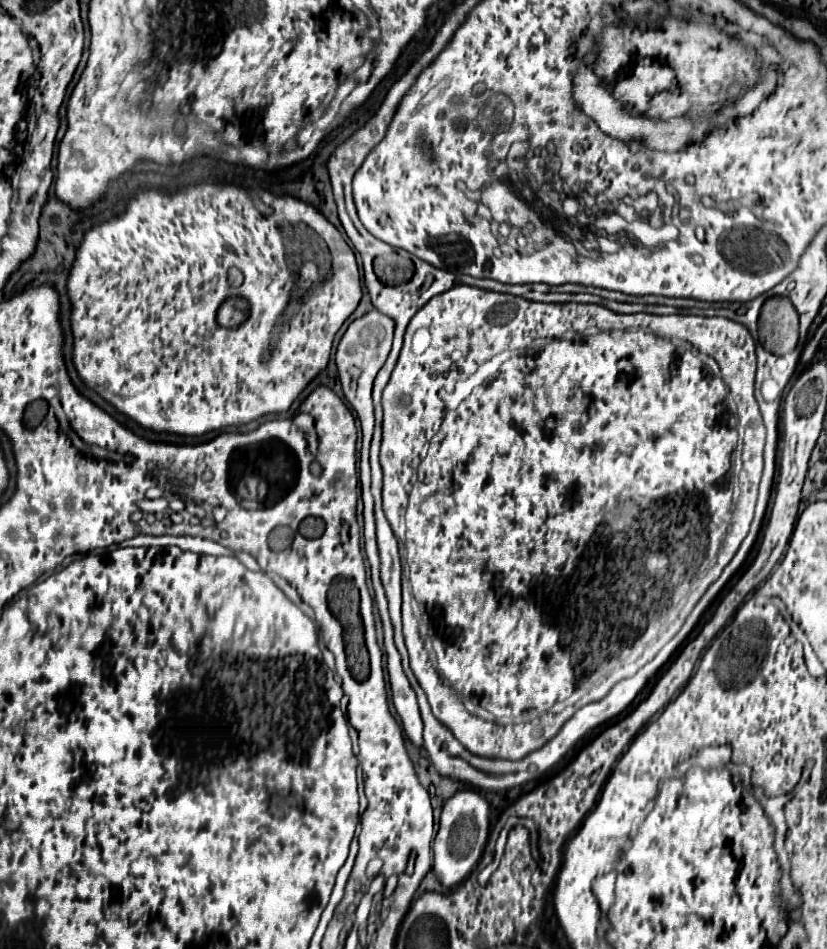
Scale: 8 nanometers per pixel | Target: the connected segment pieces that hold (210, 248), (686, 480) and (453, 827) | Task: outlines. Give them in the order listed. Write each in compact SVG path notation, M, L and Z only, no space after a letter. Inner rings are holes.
M199 183L199 185L195 185L195 187L187 187L187 189L181 189L179 193L165 193L165 191L139 191L137 195L135 195L135 199L129 203L129 207L127 207L127 211L123 213L123 217L117 217L117 219L111 219L111 221L107 221L107 223L103 223L103 225L99 225L99 227L93 227L87 235L85 235L85 239L83 239L83 243L81 243L81 247L77 249L77 259L75 259L75 263L73 263L73 269L71 269L71 275L69 275L69 283L67 283L67 291L69 291L69 299L71 299L71 305L73 305L73 311L71 311L71 331L73 331L73 363L75 363L75 367L77 367L77 373L79 373L79 377L89 385L89 387L93 387L103 399L107 399L111 405L115 405L121 413L125 413L127 417L131 417L133 421L137 421L139 425L143 425L145 429L153 429L153 431L169 431L169 433L179 433L179 435L203 435L203 433L207 433L207 431L219 431L219 429L223 429L223 427L227 427L227 425L243 425L243 423L249 423L249 421L253 421L253 419L259 419L261 415L267 415L267 413L283 413L283 411L287 411L289 407L291 407L291 403L293 403L293 399L307 387L307 383L321 371L321 369L325 369L327 367L327 361L329 361L329 353L331 353L331 345L333 345L333 337L335 337L335 333L339 331L339 327L345 323L345 319L355 311L355 307L359 305L359 301L361 301L361 281L359 281L359 271L357 271L357 263L355 263L355 253L351 251L351 247L345 243L345 239L341 237L341 233L315 209L315 207L311 207L311 205L307 205L307 203L303 203L303 201L297 201L297 199L291 199L291 197L273 197L273 195L265 195L265 199L261 199L261 203L263 205L259 205L259 207L253 207L253 209L249 209L245 203L243 203L243 191L239 191L237 187L205 187L205 183ZM297 223L305 223L307 227L311 227L311 229L317 229L317 233L319 233L319 237L323 237L323 241L327 243L327 247L329 247L329 251L331 251L331 265L333 265L333 277L327 279L321 279L319 283L313 283L313 281L317 281L317 277L319 277L318 269L315 269L315 265L311 265L313 262L305 263L301 269L299 269L299 281L295 281L293 279L291 273L289 273L289 269L287 269L287 263L285 263L285 233L283 233L283 227L285 225L289 225L289 227L293 227L293 225L297 225ZM231 267L237 267L241 273L243 273L244 281L240 287L234 288L229 285L229 281L227 281L227 271L231 269ZM297 283L305 283L305 285L309 285L311 287L311 291L309 291L309 297L305 297L305 301L303 301L303 309L307 309L307 311L299 311L299 315L297 317L293 317L293 321L285 321L285 325L283 323L283 312L286 309L287 301L291 301L291 297L293 297L293 289L295 289L295 285ZM233 295L239 295L243 297L245 300L249 301L249 305L251 307L251 313L249 315L249 321L245 323L245 325L241 325L241 327L237 327L237 329L228 329L221 327L218 325L216 320L217 315L217 307L219 307L219 303L225 299L225 297L231 297ZM276 324L276 328L278 328L276 332L276 340L271 339L271 331L273 331L273 325Z
M455 285L433 297L411 319L399 361L381 399L383 441L379 459L383 469L383 509L398 541L402 567L403 635L411 669L427 693L433 715L447 725L459 743L471 753L483 757L523 759L527 753L543 747L577 709L603 699L617 681L631 677L639 667L649 663L681 629L685 623L683 619L695 607L695 601L735 555L735 549L739 549L751 525L763 471L765 427L754 395L755 350L756 341L747 327L725 317L619 315L601 305L535 303L517 295L483 291L471 285ZM455 349L465 355L466 372L451 363L451 353ZM433 369L439 373L436 378L431 377Z
M459 789L453 797L449 797L441 811L439 831L433 843L435 851L435 873L443 887L455 887L477 867L481 853L485 849L489 837L489 803L475 789Z

